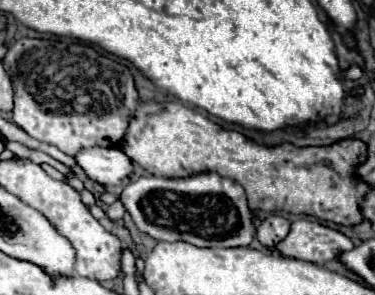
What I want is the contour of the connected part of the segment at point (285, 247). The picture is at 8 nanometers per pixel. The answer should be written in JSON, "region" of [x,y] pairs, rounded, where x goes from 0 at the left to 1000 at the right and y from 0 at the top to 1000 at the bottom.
{"region":[[[787,746],[771,793],[733,834],[733,847],[749,868],[861,895],[904,875],[909,854],[941,847],[941,820],[877,766],[824,746]]]}

